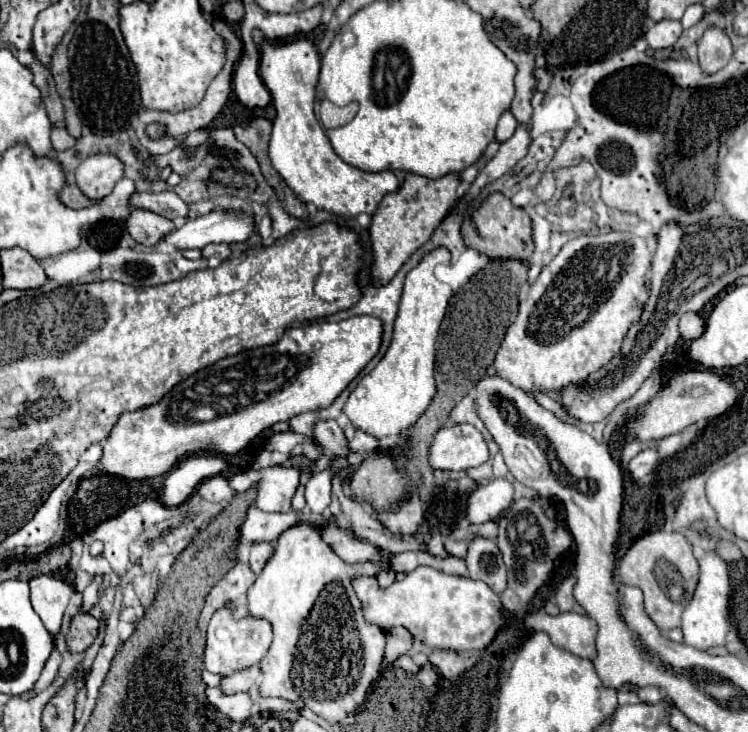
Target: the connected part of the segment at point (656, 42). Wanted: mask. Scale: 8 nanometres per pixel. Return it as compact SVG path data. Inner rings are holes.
M664 20L664 22L656 22L648 28L646 32L646 42L648 48L652 50L662 50L662 48L672 48L676 44L676 40L682 34L682 26L678 20Z

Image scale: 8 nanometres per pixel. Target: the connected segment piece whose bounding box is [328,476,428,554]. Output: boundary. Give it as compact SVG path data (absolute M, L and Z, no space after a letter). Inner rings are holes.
M340 476L332 478L332 504L328 508L328 514L338 522L340 528L346 528L354 532L356 536L382 546L386 550L392 550L392 554L408 552L408 550L426 550L426 542L420 542L418 536L396 536L388 528L382 526L378 518L372 516L370 510L364 510L360 502L348 498L342 490Z

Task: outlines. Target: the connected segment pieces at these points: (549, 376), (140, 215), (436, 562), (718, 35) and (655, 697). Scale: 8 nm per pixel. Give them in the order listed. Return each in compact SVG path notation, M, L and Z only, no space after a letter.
M628 232L610 234L584 234L568 242L558 256L542 268L536 282L530 286L528 300L520 304L520 312L502 340L496 354L496 374L510 384L526 390L554 390L560 392L568 382L580 382L588 374L596 372L604 362L610 362L622 346L624 334L640 318L640 310L648 300L644 288L644 276L650 268L650 252L644 238Z
M134 210L126 222L126 228L138 244L154 246L168 234L168 230L174 230L174 222L150 210Z
M446 556L446 558L430 558L430 566L436 568L436 570L442 570L446 574L454 574L454 576L466 576L468 570L466 570L466 564L462 558L458 556Z
M708 28L698 42L698 62L706 74L722 70L732 56L732 44L724 28Z
M646 686L646 688L638 688L638 698L642 702L660 702L664 694L656 686Z

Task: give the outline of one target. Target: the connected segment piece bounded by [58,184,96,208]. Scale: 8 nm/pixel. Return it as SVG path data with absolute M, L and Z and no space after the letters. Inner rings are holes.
M66 184L66 186L60 190L58 198L60 198L60 202L62 202L64 206L68 206L68 208L86 208L86 206L96 204L96 202L84 198L84 194L80 194L80 190L76 190L74 184Z

